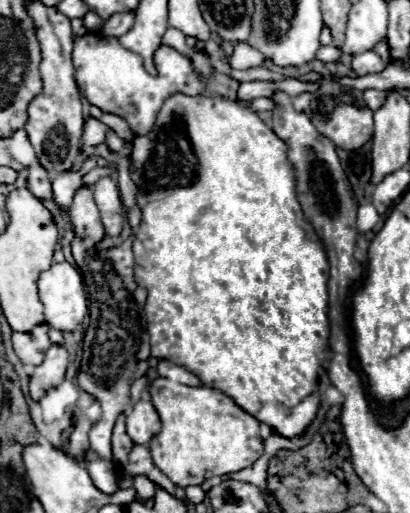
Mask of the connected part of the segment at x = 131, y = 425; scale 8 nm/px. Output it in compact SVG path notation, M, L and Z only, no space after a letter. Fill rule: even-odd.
M136 402L132 412L126 416L126 432L134 444L148 444L152 436L160 432L160 418L152 402Z

